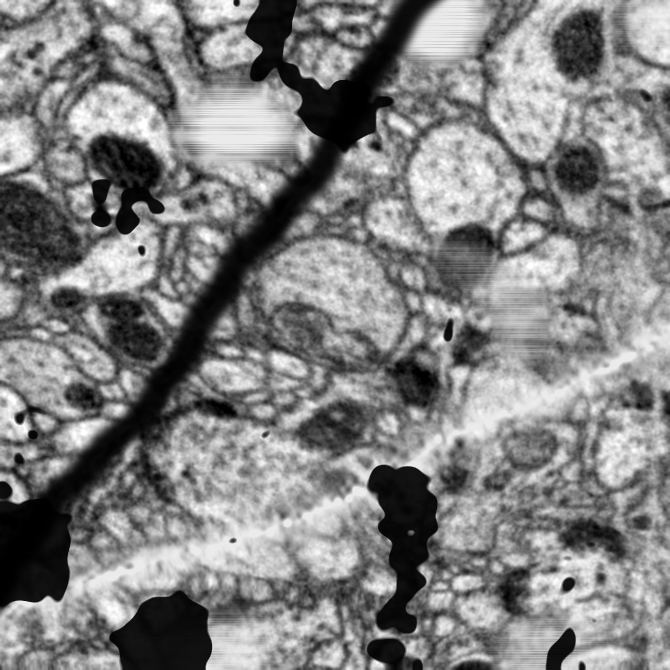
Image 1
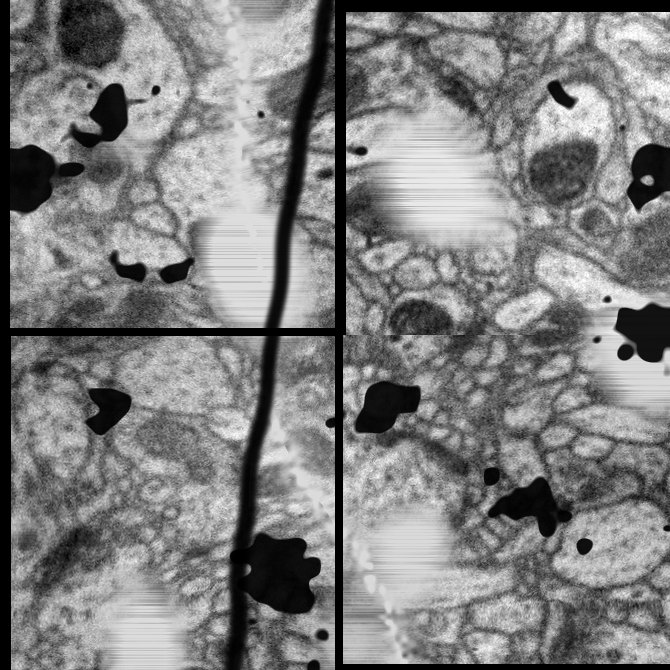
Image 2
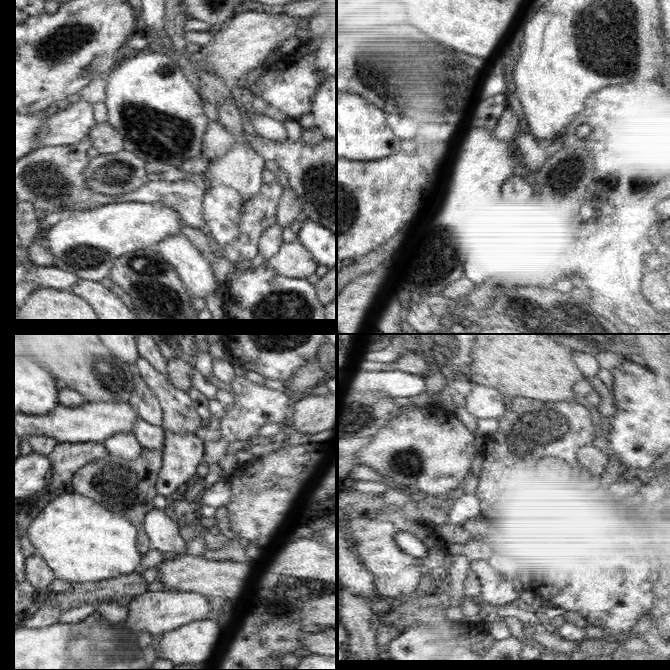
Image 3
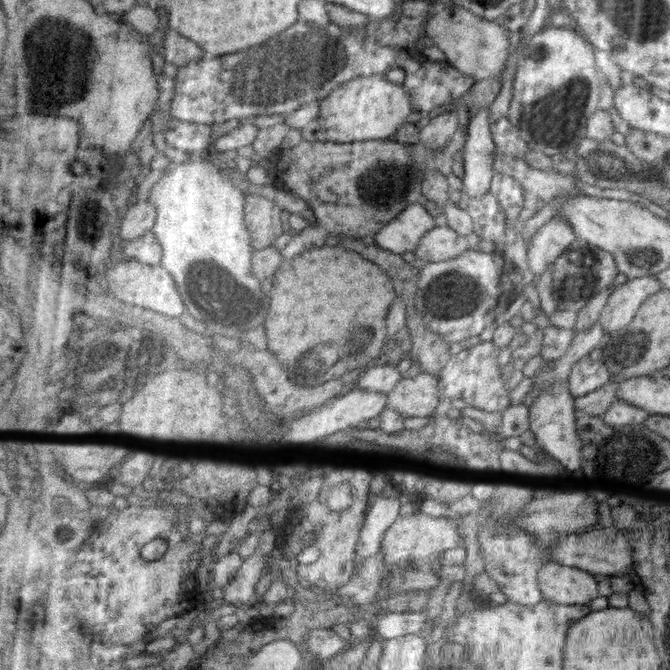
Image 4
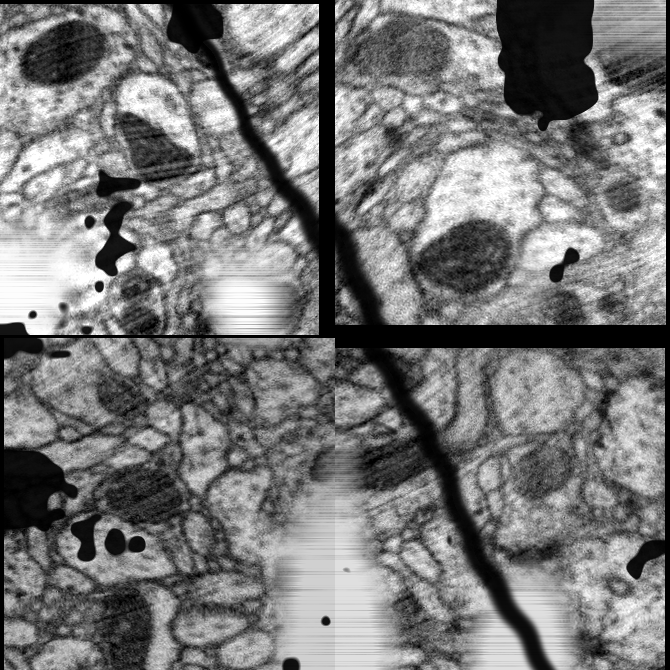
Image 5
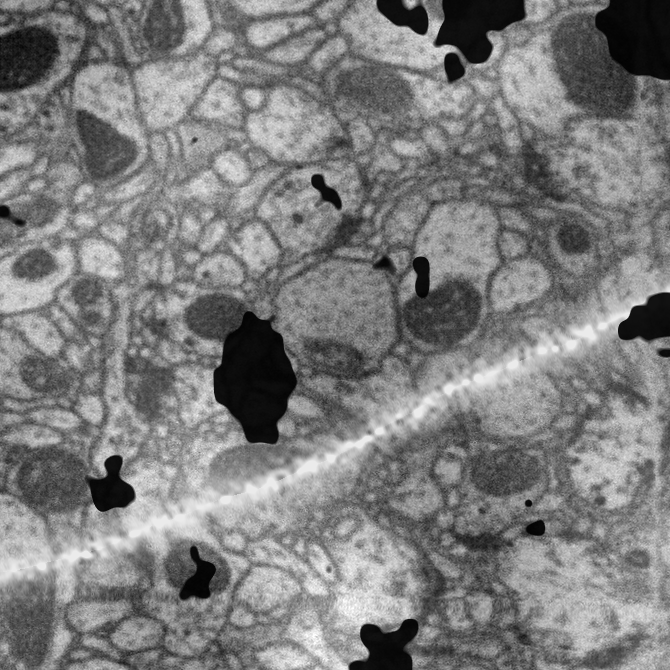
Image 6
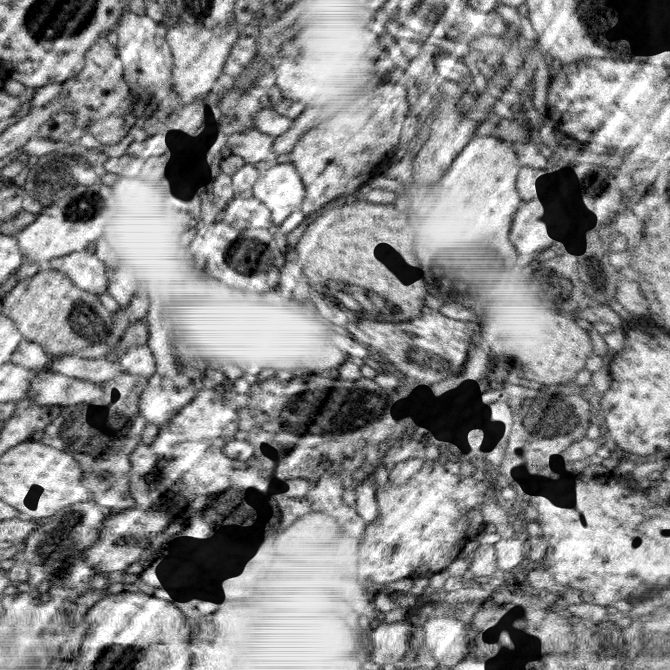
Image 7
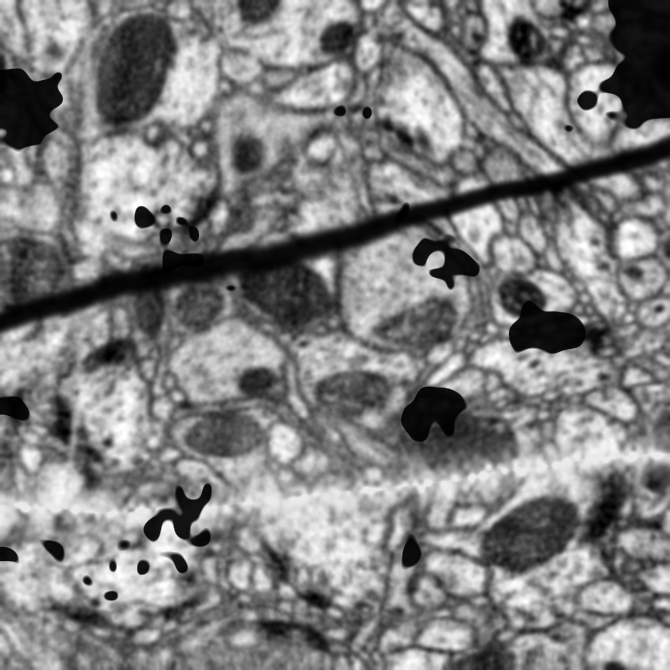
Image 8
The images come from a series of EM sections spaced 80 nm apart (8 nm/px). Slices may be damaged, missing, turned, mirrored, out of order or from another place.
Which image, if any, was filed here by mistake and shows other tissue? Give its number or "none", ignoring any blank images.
none

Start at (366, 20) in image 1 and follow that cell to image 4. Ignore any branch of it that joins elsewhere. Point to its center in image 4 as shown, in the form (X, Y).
(375, 4)

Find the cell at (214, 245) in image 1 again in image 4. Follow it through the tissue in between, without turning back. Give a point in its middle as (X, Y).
(510, 194)

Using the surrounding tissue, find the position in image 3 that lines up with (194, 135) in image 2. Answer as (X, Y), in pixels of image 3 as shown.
(501, 127)

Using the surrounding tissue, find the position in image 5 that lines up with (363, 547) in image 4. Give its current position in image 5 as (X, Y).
(440, 580)

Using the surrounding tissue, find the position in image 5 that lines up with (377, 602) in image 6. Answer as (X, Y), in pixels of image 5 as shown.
(476, 592)

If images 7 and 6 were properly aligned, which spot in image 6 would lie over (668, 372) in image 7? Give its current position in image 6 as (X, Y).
(634, 427)

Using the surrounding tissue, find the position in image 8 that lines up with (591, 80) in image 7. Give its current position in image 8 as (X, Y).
(154, 159)

